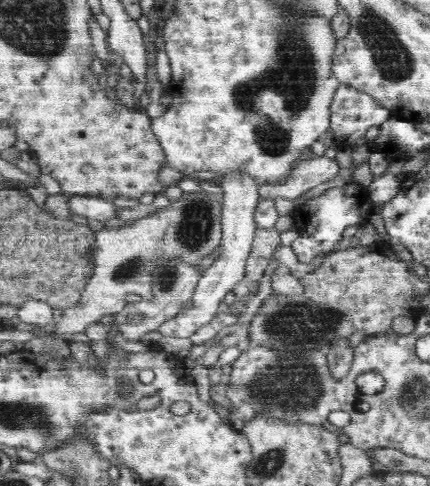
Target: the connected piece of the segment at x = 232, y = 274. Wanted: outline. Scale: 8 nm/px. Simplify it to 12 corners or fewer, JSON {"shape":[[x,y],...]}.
{"shape":[[221,178],[222,243],[190,307],[159,325],[189,338],[245,276],[257,184]]}

